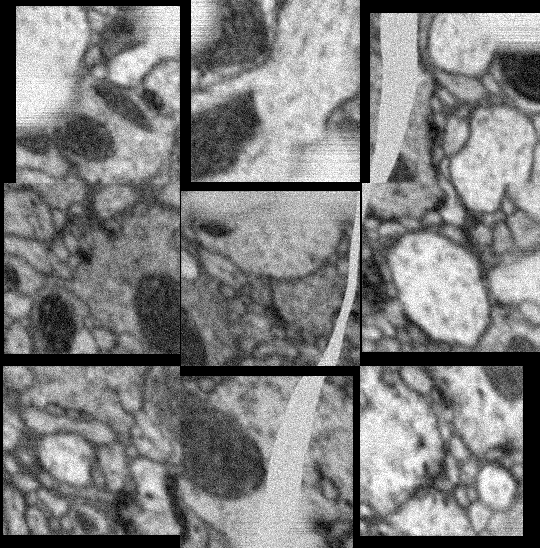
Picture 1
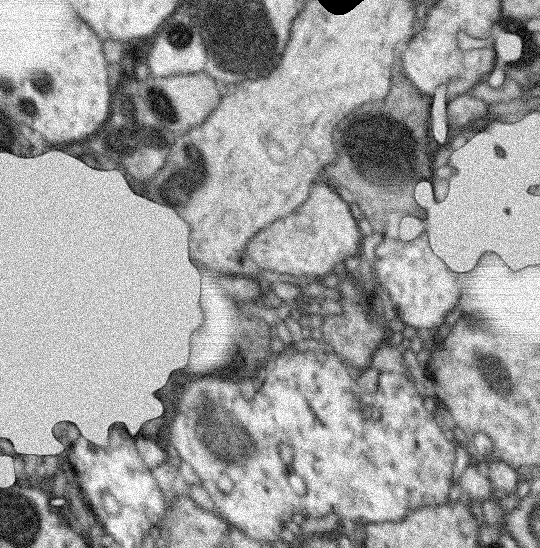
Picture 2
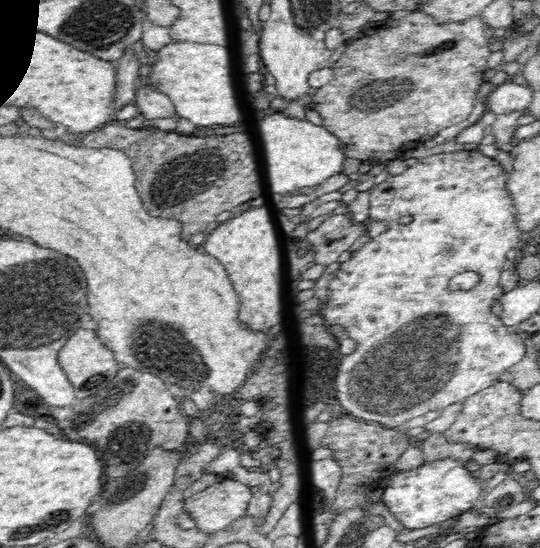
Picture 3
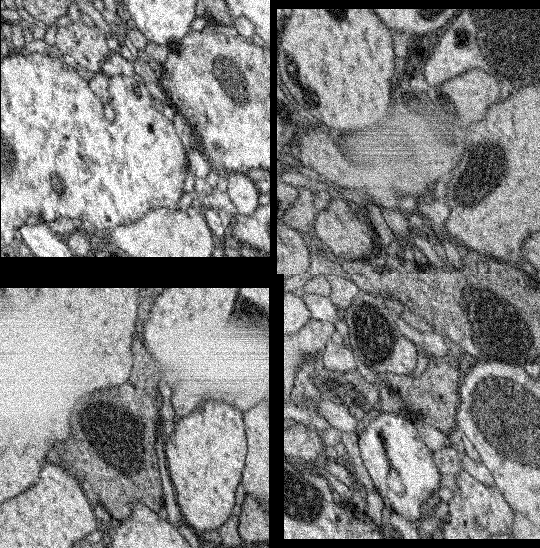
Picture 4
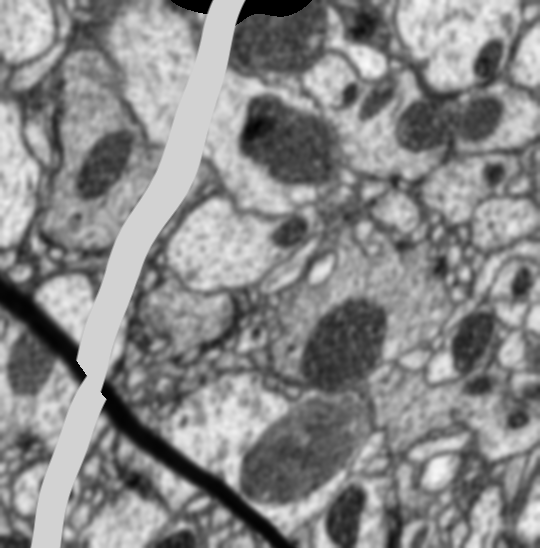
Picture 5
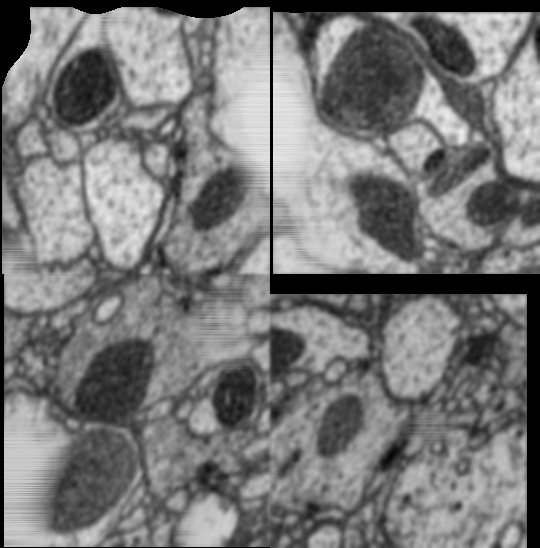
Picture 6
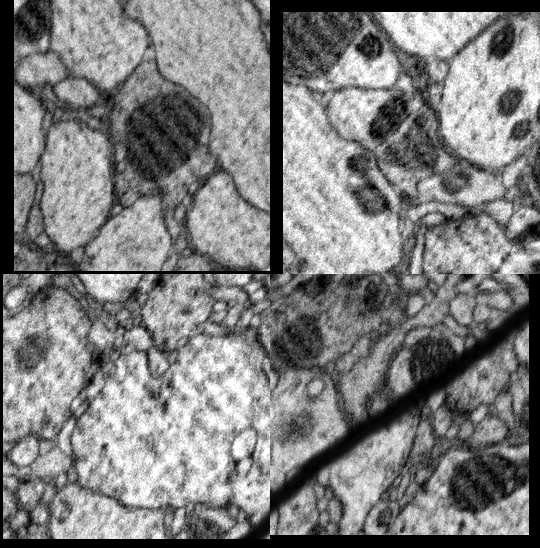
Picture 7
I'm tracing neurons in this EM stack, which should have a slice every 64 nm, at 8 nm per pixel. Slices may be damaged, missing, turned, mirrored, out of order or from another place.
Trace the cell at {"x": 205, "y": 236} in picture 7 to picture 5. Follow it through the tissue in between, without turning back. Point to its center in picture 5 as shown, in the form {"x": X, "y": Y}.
{"x": 219, "y": 253}

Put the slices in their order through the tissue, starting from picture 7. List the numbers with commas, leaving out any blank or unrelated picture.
7, 2, 4, 3, 6, 1, 5

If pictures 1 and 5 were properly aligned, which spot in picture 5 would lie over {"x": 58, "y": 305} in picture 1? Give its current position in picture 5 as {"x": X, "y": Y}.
{"x": 469, "y": 323}

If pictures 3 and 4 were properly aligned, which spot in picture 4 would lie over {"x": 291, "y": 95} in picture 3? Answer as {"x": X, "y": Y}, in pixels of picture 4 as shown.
{"x": 219, "y": 0}

